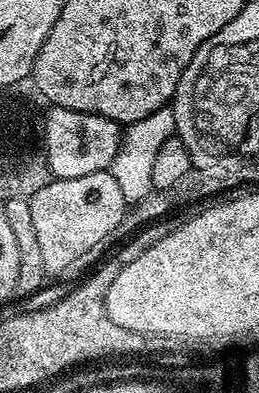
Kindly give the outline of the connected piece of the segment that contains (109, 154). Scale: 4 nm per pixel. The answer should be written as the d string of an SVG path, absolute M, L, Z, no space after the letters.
M54 106L44 111L41 119L43 119L41 152L48 156L46 166L54 179L85 178L85 174L106 172L110 169L121 143L121 125L118 122L98 114Z

